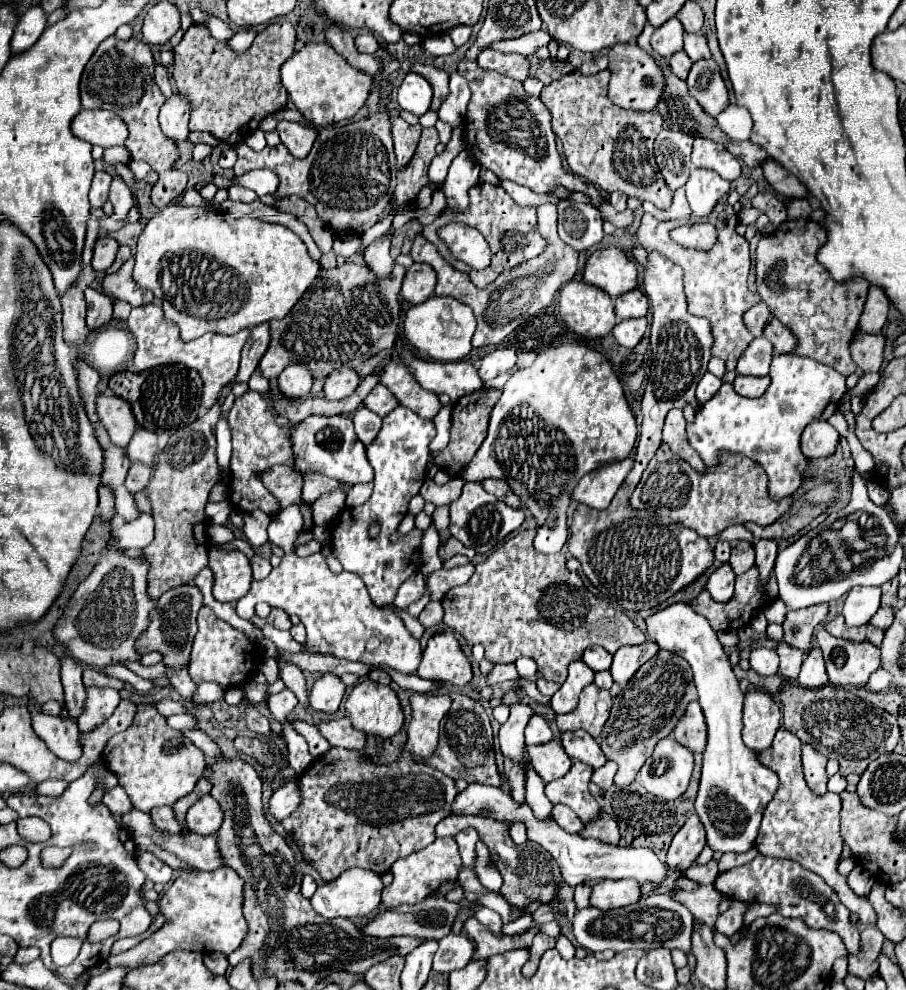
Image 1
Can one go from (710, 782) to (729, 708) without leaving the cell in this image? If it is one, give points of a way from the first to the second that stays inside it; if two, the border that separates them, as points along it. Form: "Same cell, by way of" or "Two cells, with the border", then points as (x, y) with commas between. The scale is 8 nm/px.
Same cell, by way of (723, 724)

